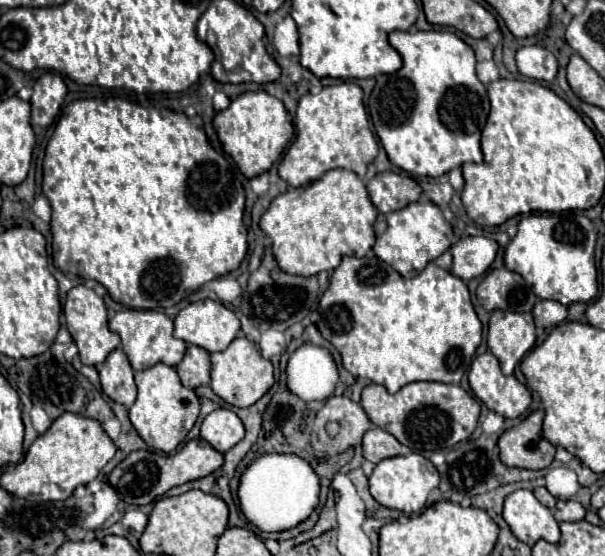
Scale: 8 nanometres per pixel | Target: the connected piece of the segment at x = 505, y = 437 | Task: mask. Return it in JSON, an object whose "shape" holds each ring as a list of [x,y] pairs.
{"shape":[[[532,411],[518,425],[506,429],[500,439],[500,459],[508,467],[546,469],[554,461],[556,447],[542,437],[544,411]]]}

